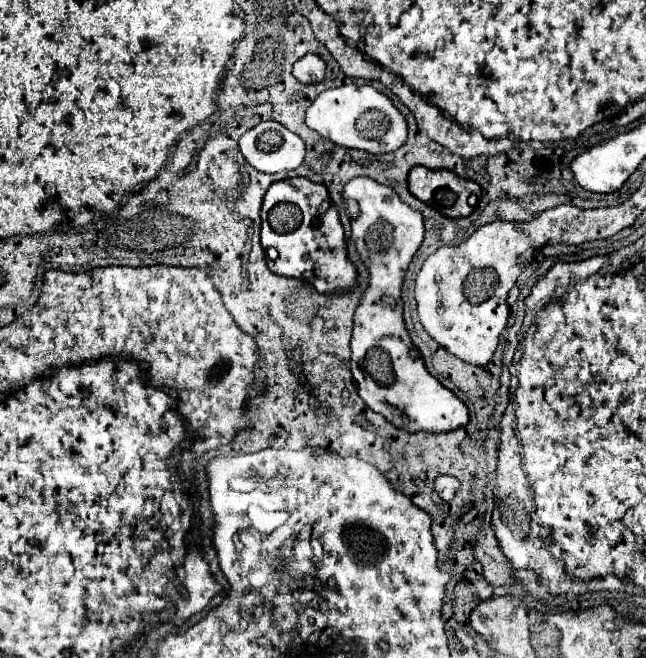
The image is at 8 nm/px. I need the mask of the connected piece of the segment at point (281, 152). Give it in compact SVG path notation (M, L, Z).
M262 121L240 137L240 151L262 173L292 171L306 155L304 141L276 121Z

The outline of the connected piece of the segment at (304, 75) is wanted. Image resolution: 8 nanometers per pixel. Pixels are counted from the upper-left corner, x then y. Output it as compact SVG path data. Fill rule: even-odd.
M304 55L294 63L294 77L300 83L320 83L326 73L326 63L318 55Z

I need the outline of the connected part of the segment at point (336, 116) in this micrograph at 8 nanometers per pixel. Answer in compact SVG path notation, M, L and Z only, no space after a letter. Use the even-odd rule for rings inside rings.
M350 83L322 91L306 111L306 125L336 145L348 149L362 149L374 155L400 149L408 137L408 125L404 115L392 105L392 101L384 93L378 93L370 85L356 87Z

